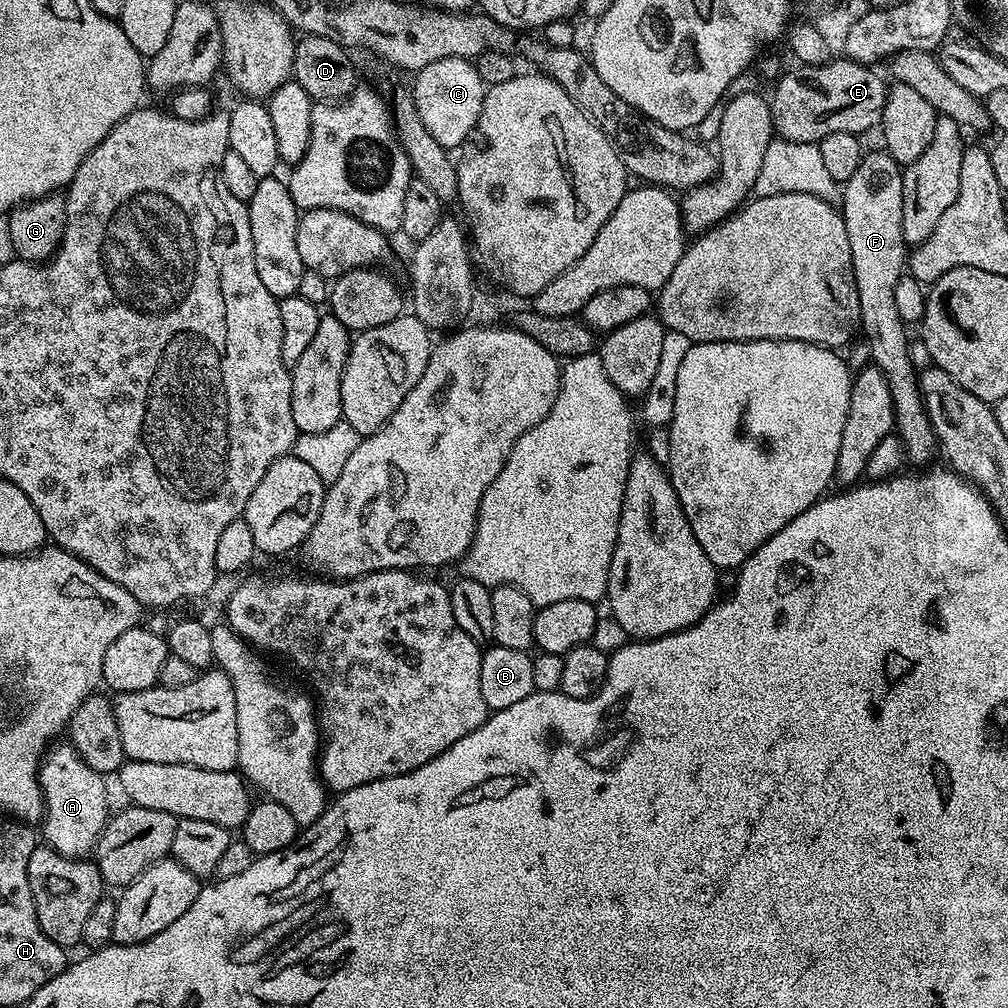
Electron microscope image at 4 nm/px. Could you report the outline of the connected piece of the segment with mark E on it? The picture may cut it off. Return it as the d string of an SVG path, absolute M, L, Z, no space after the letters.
M833 58L827 64L805 64L796 66L793 72L785 71L775 81L776 89L770 95L775 135L781 140L815 144L826 138L826 134L864 134L867 128L875 129L888 93L886 83L876 71L875 67L847 58Z

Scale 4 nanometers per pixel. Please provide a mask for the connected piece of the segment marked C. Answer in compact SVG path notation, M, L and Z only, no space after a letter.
M457 56L442 58L438 62L430 62L430 66L415 73L413 80L416 81L410 87L410 95L418 110L418 118L422 118L426 130L430 130L434 142L438 142L443 148L459 149L475 133L476 123L482 114L486 86L475 63Z

